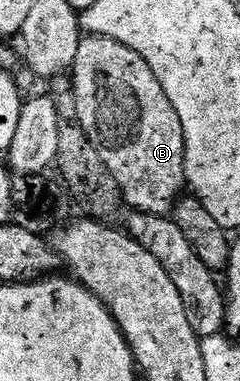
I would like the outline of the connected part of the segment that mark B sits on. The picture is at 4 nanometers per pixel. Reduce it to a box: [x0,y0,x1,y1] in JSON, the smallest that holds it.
[74,35,187,214]

